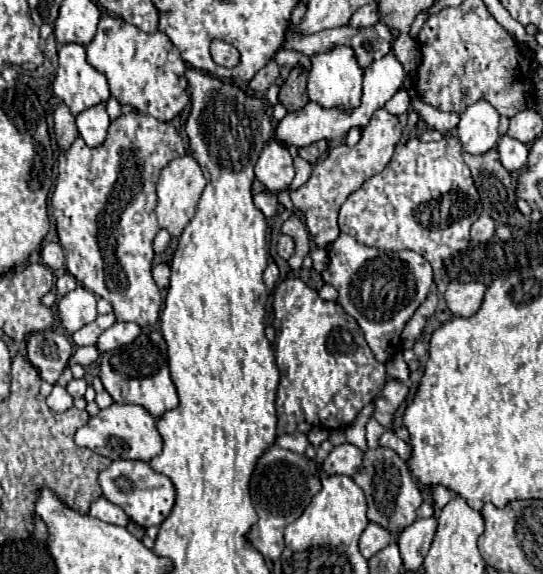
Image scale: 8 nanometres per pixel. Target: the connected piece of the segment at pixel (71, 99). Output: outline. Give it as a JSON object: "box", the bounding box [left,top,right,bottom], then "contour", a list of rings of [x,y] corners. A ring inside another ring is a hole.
{"box":[53,44,111,116],"contour":[[[79,44],[61,46],[61,50],[59,50],[59,66],[57,66],[55,82],[53,82],[53,92],[69,108],[69,112],[73,116],[81,114],[87,108],[103,104],[103,102],[107,102],[111,98],[109,86],[107,86],[107,78],[101,72],[97,72],[93,66],[87,64],[85,48],[79,46]]]}

